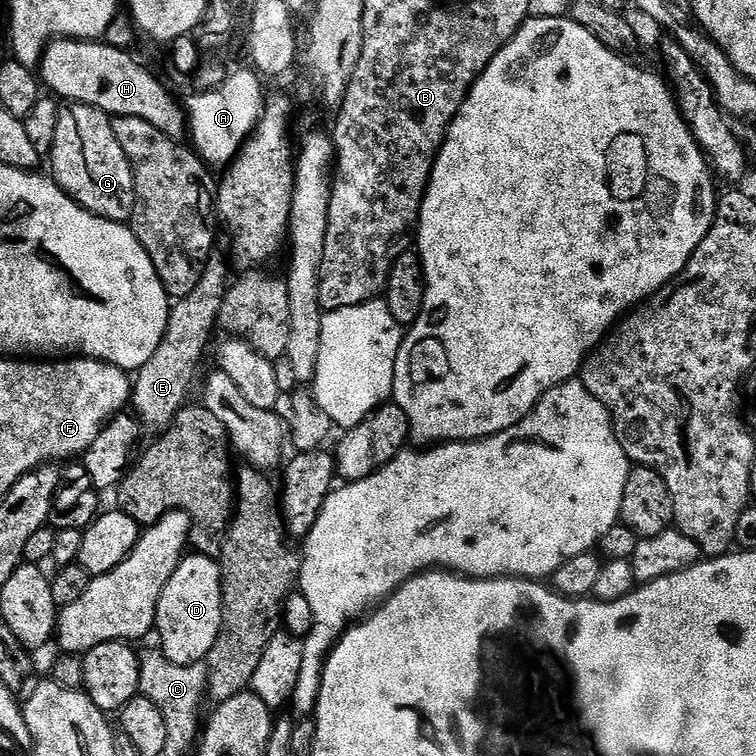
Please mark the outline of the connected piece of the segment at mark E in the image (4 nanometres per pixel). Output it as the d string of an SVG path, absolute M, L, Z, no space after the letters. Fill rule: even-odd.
M214 254L206 262L206 270L202 278L198 278L198 286L186 294L186 298L175 301L171 305L166 322L166 334L162 342L158 342L158 350L150 357L146 366L137 368L132 381L131 409L140 422L141 429L155 438L168 429L174 418L189 403L188 391L196 380L196 371L208 352L208 343L212 340L212 331L217 331L220 322L222 302L230 287L228 280L228 264Z

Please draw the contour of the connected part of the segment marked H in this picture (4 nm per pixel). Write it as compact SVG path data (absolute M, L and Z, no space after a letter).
M57 38L44 50L44 57L38 65L38 75L43 87L48 88L53 97L64 102L73 104L85 104L94 106L113 118L118 116L129 116L130 118L142 118L142 122L150 122L154 130L162 130L171 140L180 140L183 132L186 132L186 112L170 93L164 89L164 84L148 68L143 68L138 61L132 57L131 51L115 48L107 42L94 40L69 40Z

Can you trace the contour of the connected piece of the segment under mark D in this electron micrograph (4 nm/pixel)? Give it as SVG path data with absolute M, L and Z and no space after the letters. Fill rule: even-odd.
M188 554L180 561L177 570L170 576L166 587L162 590L156 611L156 635L160 638L160 650L164 656L178 665L192 665L205 661L214 642L221 632L221 623L224 620L224 595L221 592L221 568L215 557L204 554Z

